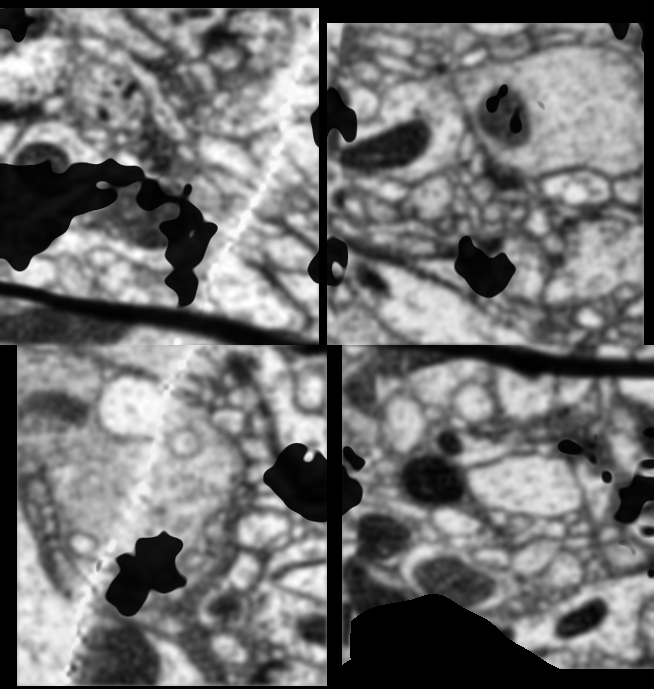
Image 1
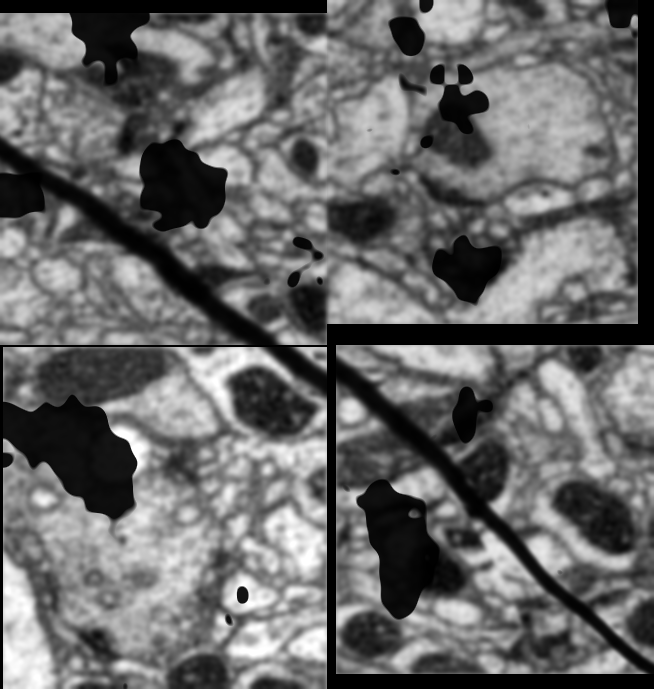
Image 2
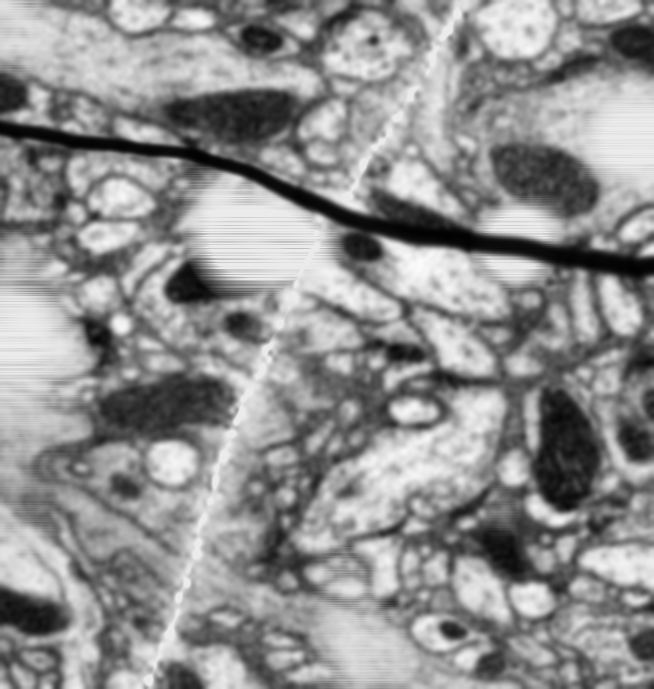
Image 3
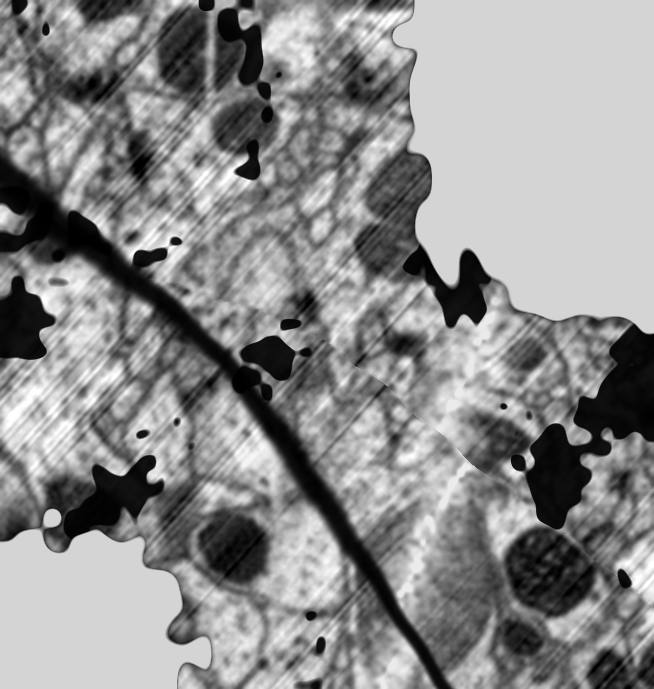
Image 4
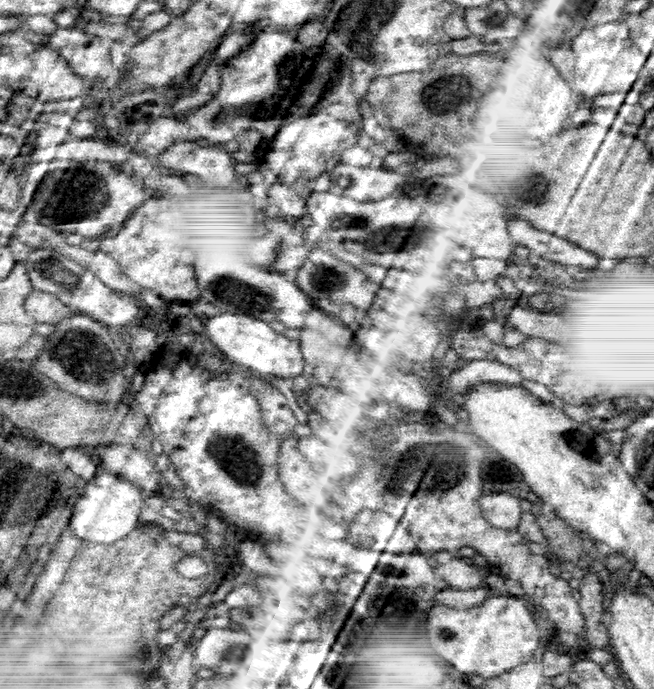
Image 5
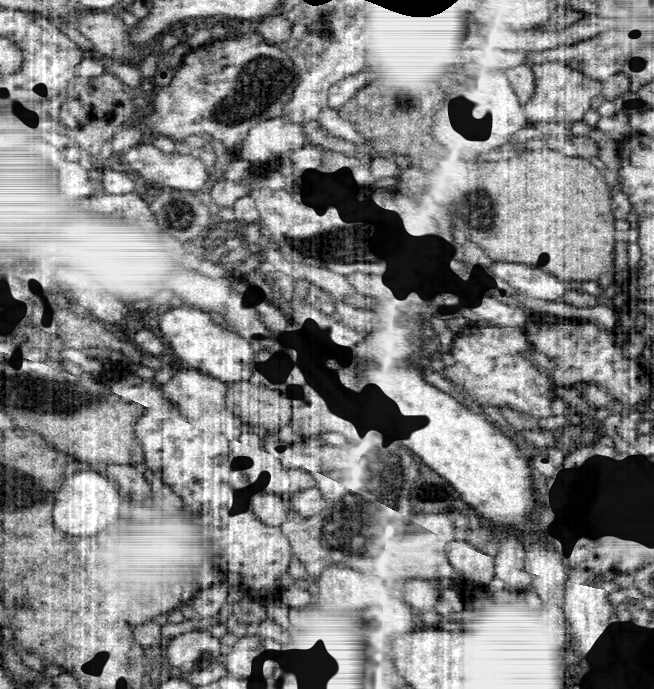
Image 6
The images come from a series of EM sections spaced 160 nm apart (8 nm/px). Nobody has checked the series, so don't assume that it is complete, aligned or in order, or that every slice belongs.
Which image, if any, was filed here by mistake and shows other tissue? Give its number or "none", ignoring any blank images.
4

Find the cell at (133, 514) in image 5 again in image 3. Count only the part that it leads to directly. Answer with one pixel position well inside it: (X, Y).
(171, 461)

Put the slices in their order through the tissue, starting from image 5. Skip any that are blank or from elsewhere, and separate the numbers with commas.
5, 6, 1, 2, 3

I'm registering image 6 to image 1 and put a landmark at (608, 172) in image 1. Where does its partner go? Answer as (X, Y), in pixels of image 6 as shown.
(577, 275)

